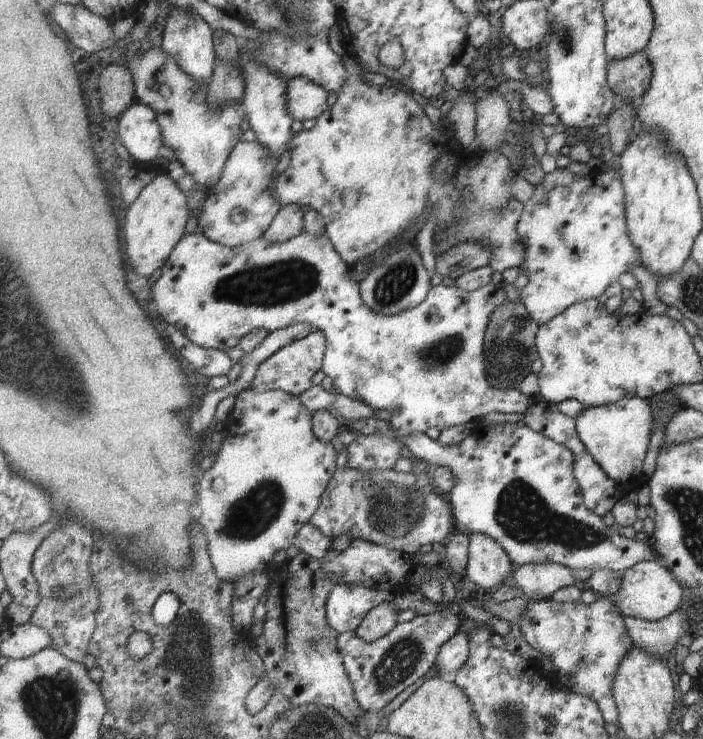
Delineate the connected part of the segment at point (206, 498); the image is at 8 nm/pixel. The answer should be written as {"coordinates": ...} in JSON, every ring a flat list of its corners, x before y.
{"coordinates":[[249,388,237,394,234,407,237,408,237,414,235,414,235,410,233,410,233,414,231,414,231,418,229,418,229,422,227,422,227,432,229,432,229,436,227,436,227,439,224,440,219,447,216,460,211,466,211,470,205,472,205,476,203,476,203,480,199,482,198,486,198,505,201,513,198,521,205,529,210,555,219,578,229,583,235,583,238,579,241,579,245,575,250,575,251,573,267,572,269,564,275,560,275,554,277,554,279,550,289,548,291,544,294,544,297,533,311,520,315,512,318,511,323,495,327,487,330,486,335,471,338,470,337,450,333,448,331,443,319,440,319,437,315,436,312,414,299,397,293,396,285,391,272,390,266,393,260,393]]}

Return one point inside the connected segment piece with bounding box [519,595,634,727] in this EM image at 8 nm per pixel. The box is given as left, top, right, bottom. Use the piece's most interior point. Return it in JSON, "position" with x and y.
{"position":[586,642]}

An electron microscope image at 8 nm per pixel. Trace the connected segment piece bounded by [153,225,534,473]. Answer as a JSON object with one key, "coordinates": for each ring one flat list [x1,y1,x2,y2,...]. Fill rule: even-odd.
{"coordinates":[[198,225,196,231,191,234,186,234,182,238,182,242,175,247,172,252,169,262,162,268,159,282,155,284,155,302,163,314,163,318,169,322,169,324,175,325,191,342,194,342,197,346,206,349,219,349,223,352,229,352,231,348,237,347,242,342,243,338,250,334,250,332,258,331,259,329,267,329,269,332,296,325,297,323,309,322,314,324,317,331,323,332,326,336,326,348,324,359,324,365,322,370,326,376,330,376,334,380,335,386,340,390,343,395,353,397,360,400,362,403,368,404,372,409,385,410,391,412,393,416,389,420,389,423,393,425,396,430,394,436,390,435,364,435,355,438,351,444,347,446,347,464,353,468,372,473,373,471,384,471,385,469,392,469,397,462,397,458,401,456,399,450,401,450,402,443,400,438,408,435,412,432,427,432,429,428,437,428,440,432,447,430,447,428,458,427,471,420,478,420,483,418,485,414,491,414,491,412,502,412,503,414,525,414,529,407,534,403,530,400,519,387,509,389,499,389,494,387,488,380,488,372,485,362,485,339,487,336,487,329,491,320,491,315,497,308,499,308,505,301,507,301,507,294,503,290,503,286,497,288,493,284,484,286,476,291,466,291,461,287,442,286,438,285,431,289,427,300,417,306,417,308,402,312,395,316,385,316,376,312,373,312,363,300,360,284,355,282,348,273,350,269,349,264,338,253,338,250,331,242,330,236,325,232,321,236,315,236,313,233,303,231,299,233,295,238,286,240,282,243,273,243,265,237,258,238,253,242,244,244,240,247,228,247,214,240,210,237,206,237,204,232]]}

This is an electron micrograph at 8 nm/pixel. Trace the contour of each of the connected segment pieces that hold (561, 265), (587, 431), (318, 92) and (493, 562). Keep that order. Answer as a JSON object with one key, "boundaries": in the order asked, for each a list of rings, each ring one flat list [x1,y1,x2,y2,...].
{"boundaries":[[[613,164,590,170,581,178,569,173,566,168,557,168,545,174,543,181,535,186,533,196,524,205,518,233,526,246,526,262,522,269,529,280,519,292,519,297,540,325,550,323,574,302,596,299,609,284,617,281,619,274,628,272,630,264,640,264,638,252,626,232,625,193,620,174]],[[631,395,601,406,584,406,574,418,574,427,577,438,597,466,616,484,619,495,624,497,647,482,647,478,641,473,641,466,649,433,654,428,654,420,652,410,645,399]],[[297,77,290,80,288,97,294,120,318,119,330,109,328,90,307,77]],[[485,533,471,534,466,575,472,582,491,590,513,574,513,564,508,552,493,537]]]}

